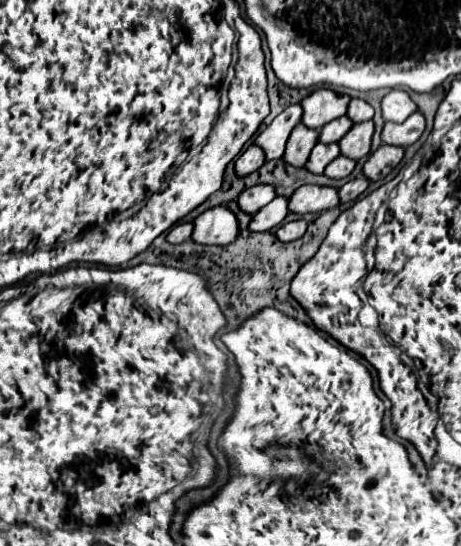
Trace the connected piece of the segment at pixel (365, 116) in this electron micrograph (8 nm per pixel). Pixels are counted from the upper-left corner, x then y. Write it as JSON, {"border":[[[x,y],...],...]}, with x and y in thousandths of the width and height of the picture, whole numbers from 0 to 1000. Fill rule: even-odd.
{"border":[[[764,183],[759,187],[759,198],[755,198],[755,212],[759,212],[759,220],[768,220],[768,223],[790,223],[790,220],[807,220],[807,212],[811,212],[811,198],[798,190],[798,187],[790,187],[790,183]]]}

